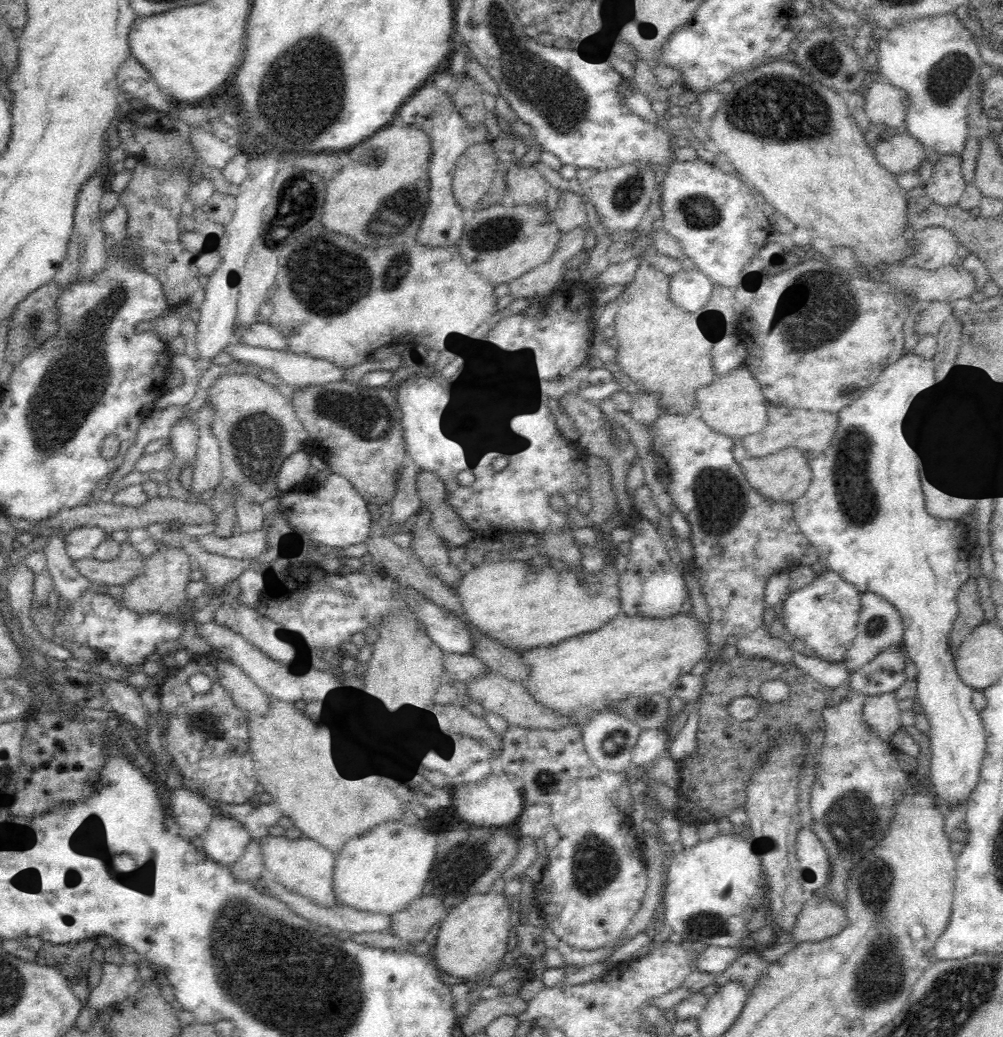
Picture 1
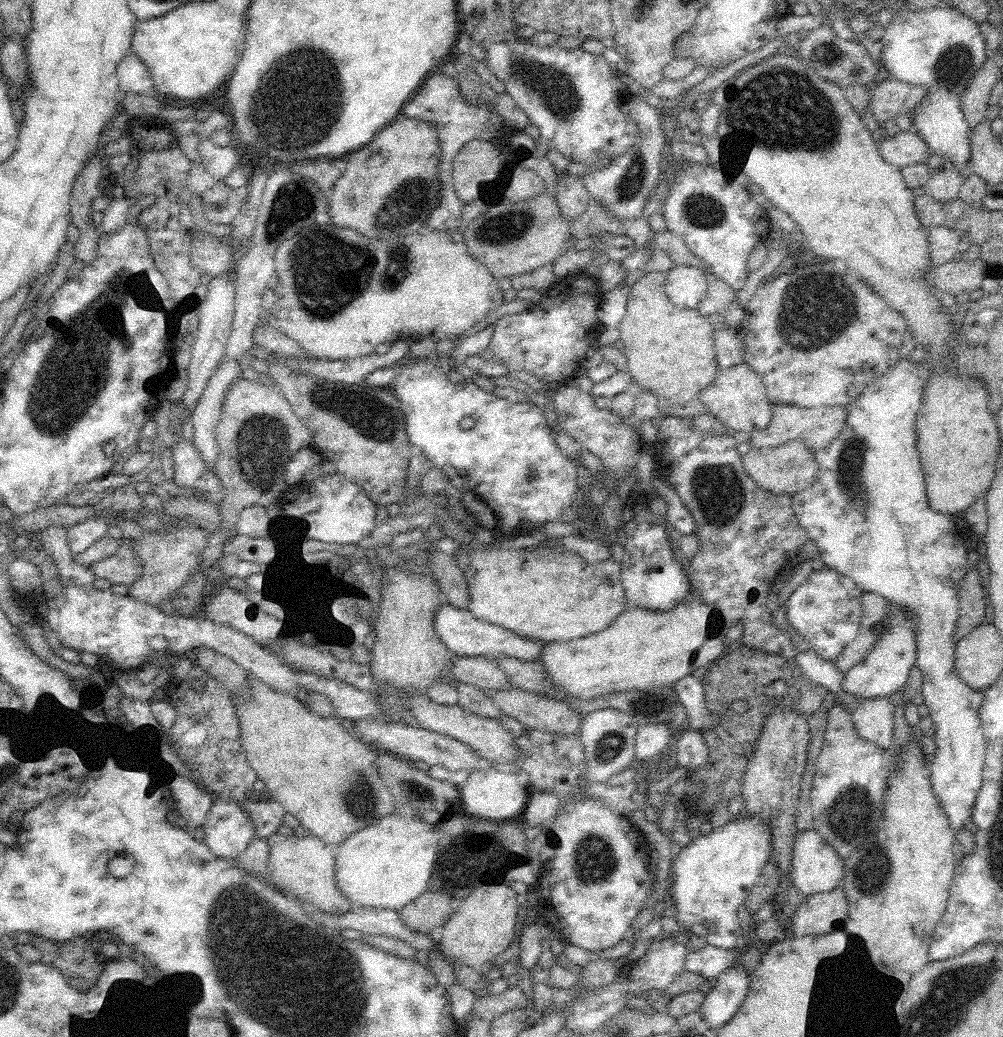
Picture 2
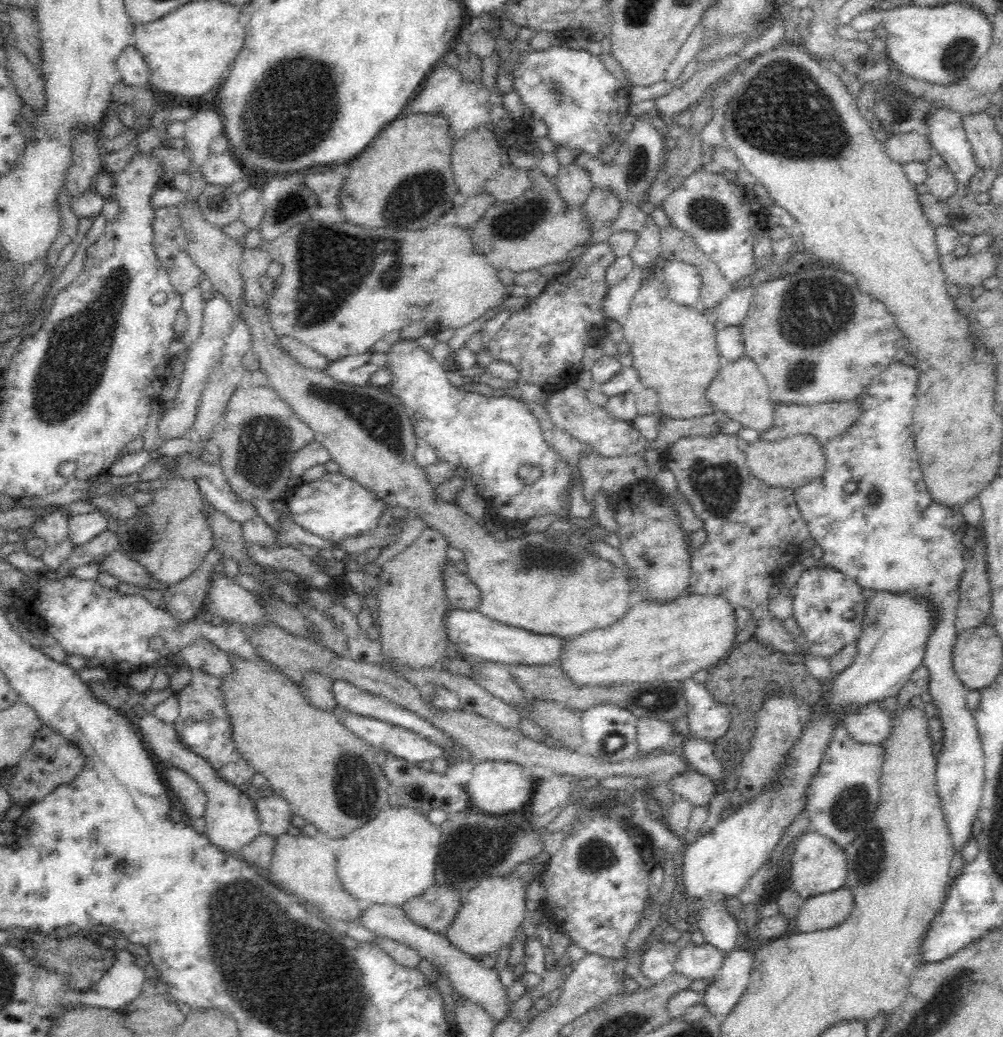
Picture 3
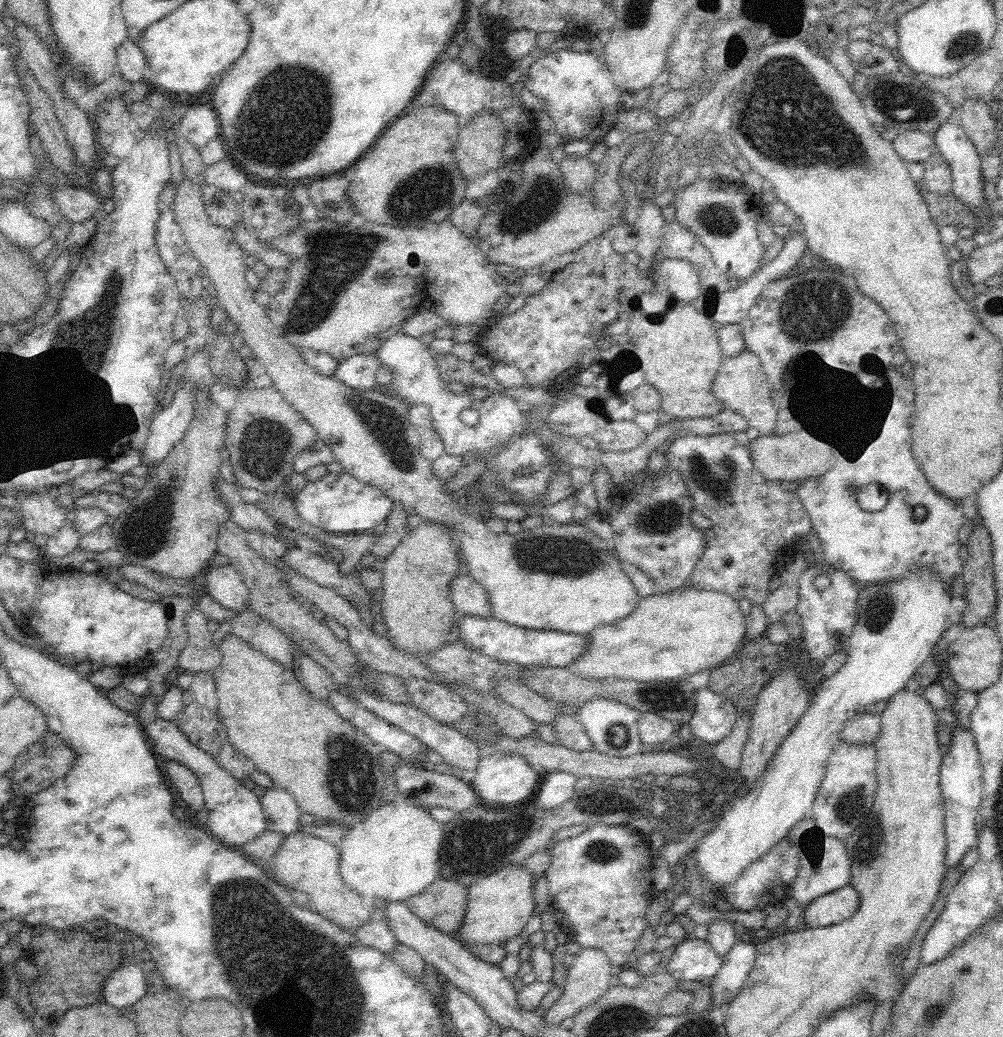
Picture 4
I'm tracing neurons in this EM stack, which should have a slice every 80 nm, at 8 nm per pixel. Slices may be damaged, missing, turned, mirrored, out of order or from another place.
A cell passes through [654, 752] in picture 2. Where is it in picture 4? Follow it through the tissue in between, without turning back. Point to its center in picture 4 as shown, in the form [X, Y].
[654, 729]

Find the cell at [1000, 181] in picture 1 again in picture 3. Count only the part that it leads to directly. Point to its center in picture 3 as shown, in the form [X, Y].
[980, 129]

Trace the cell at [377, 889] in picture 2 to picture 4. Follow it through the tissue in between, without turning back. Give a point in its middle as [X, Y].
[395, 854]

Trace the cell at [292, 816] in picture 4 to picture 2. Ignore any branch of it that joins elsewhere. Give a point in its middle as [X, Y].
[267, 817]

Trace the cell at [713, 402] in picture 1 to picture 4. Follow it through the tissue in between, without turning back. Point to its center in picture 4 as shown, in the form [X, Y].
[740, 385]

